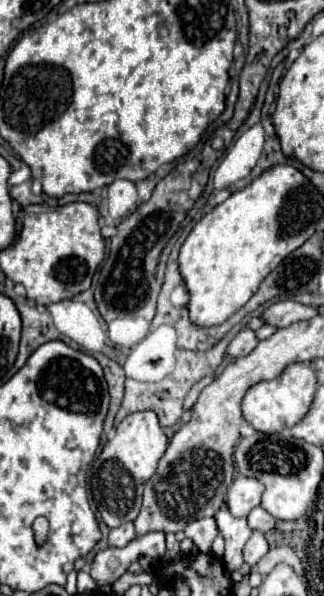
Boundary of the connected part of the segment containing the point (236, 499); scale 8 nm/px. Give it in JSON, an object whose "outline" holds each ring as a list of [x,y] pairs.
{"outline":[[[237,477],[225,497],[227,509],[231,511],[233,517],[247,517],[253,507],[259,505],[263,493],[263,485],[257,479],[247,479],[247,477]]]}

